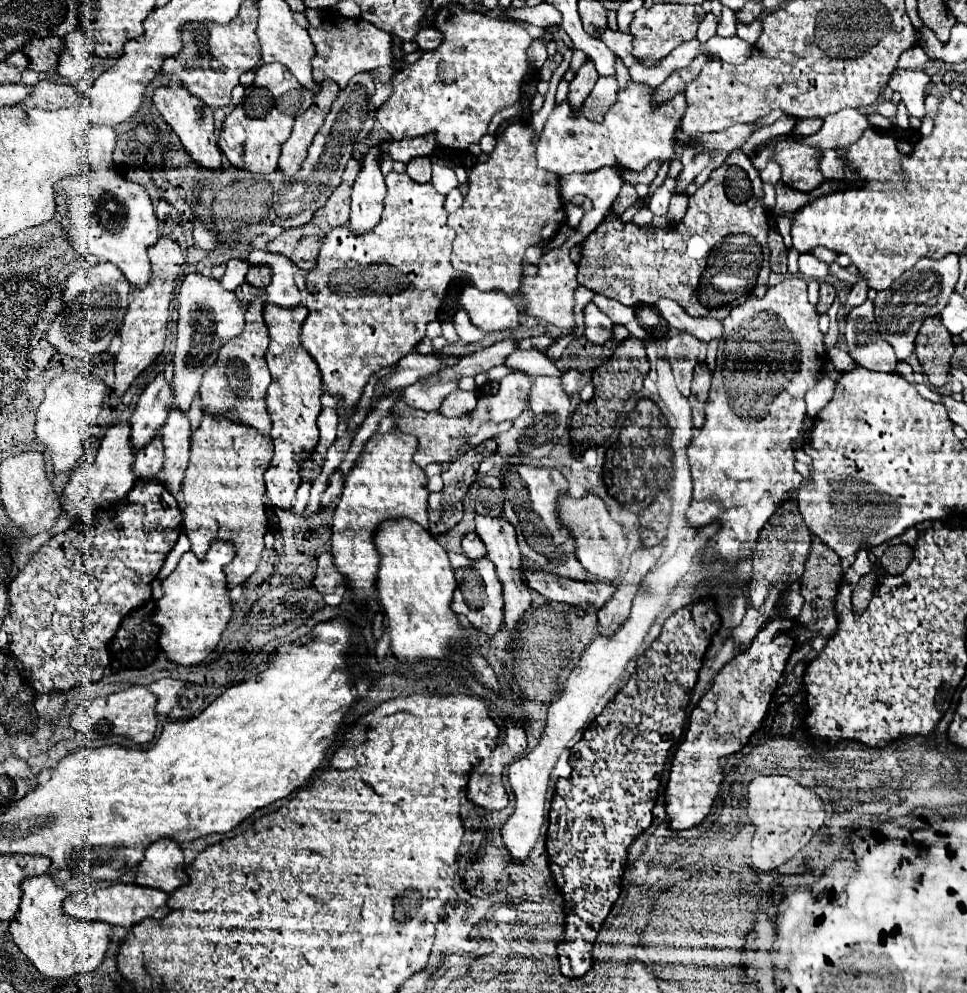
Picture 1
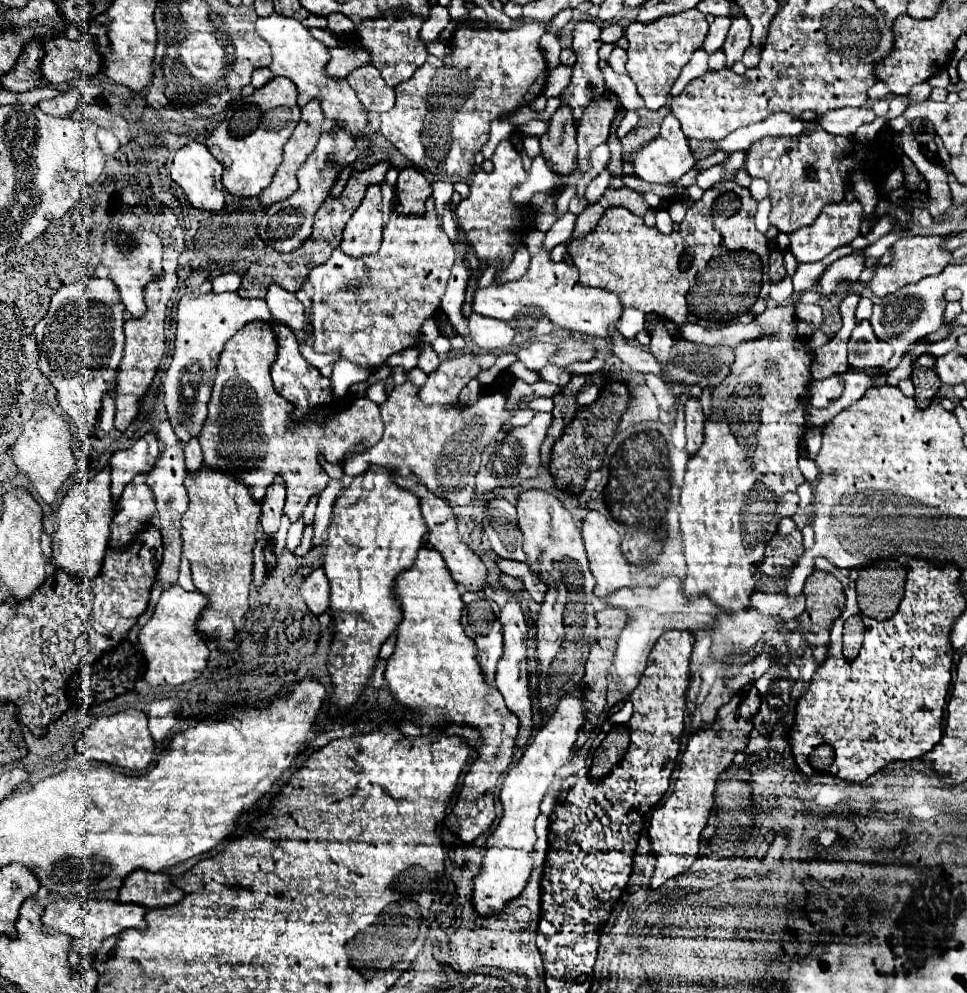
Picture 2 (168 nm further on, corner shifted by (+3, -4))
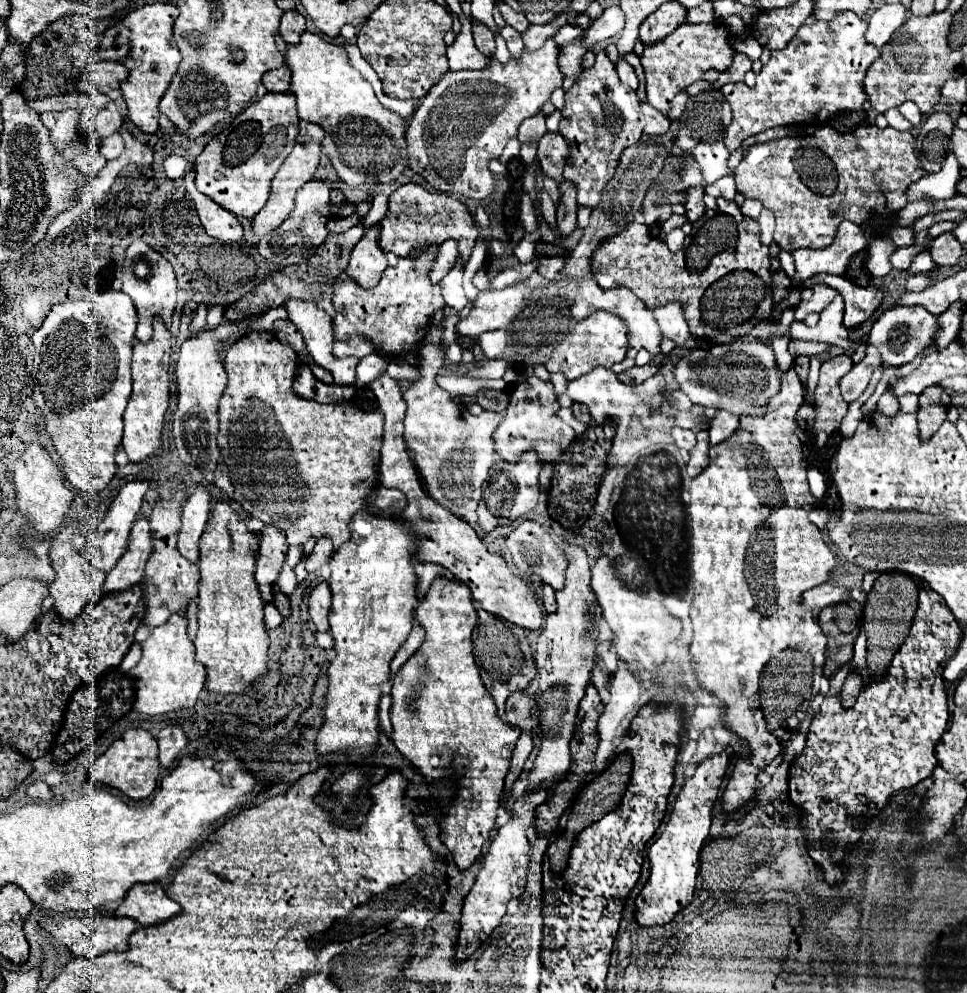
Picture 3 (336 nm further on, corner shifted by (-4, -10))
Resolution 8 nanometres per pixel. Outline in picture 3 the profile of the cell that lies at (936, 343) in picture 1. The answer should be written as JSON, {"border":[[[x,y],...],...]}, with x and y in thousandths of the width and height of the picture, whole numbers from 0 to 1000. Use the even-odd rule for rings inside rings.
{"border":[[[963,388],[950,396],[950,436],[954,442],[961,442],[973,426],[979,422],[979,412],[983,408],[983,400],[977,396],[973,388]]]}

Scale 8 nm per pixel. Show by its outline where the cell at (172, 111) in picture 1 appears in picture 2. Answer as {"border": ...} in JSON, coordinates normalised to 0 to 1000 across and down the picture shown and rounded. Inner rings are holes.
{"border":[[[194,144],[192,148],[188,148],[178,164],[176,170],[176,178],[178,182],[188,188],[188,192],[192,194],[192,200],[199,208],[209,210],[209,212],[219,212],[225,215],[232,210],[232,190],[228,186],[228,178],[230,178],[230,166],[215,154],[215,150],[209,144]]]}

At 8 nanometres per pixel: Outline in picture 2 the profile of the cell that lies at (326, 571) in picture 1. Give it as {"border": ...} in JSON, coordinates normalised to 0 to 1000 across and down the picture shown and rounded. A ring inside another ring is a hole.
{"border":[[[325,573],[314,587],[310,589],[310,599],[316,605],[319,613],[329,621],[339,615],[341,609],[341,587],[335,579],[335,573]]]}

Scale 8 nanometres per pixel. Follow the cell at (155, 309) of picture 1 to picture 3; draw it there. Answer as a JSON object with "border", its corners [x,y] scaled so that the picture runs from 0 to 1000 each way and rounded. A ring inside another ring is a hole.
{"border":[[[160,319],[158,323],[158,341],[152,345],[140,343],[138,347],[138,364],[135,364],[135,378],[138,378],[138,396],[133,400],[133,408],[129,412],[129,434],[127,434],[127,452],[133,464],[150,464],[164,456],[166,446],[166,432],[169,432],[169,418],[175,408],[175,358],[177,358],[177,339],[175,331],[169,321]]]}

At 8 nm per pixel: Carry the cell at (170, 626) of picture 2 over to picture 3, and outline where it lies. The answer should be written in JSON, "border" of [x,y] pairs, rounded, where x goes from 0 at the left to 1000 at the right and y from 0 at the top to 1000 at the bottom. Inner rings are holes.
{"border":[[[181,617],[175,621],[175,625],[160,631],[146,652],[148,662],[133,676],[133,680],[140,682],[142,692],[142,704],[138,714],[150,720],[169,720],[187,712],[200,712],[208,694],[212,692],[214,676],[208,668],[202,666],[202,650],[193,639],[191,617]]]}

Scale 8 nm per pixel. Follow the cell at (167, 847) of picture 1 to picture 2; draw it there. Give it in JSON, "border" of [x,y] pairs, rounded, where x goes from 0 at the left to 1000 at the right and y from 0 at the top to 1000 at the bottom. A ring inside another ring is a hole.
{"border":[[[139,877],[128,885],[122,907],[147,911],[153,915],[165,915],[182,911],[184,907],[188,907],[188,903],[190,899],[184,893],[180,893],[172,879]]]}

